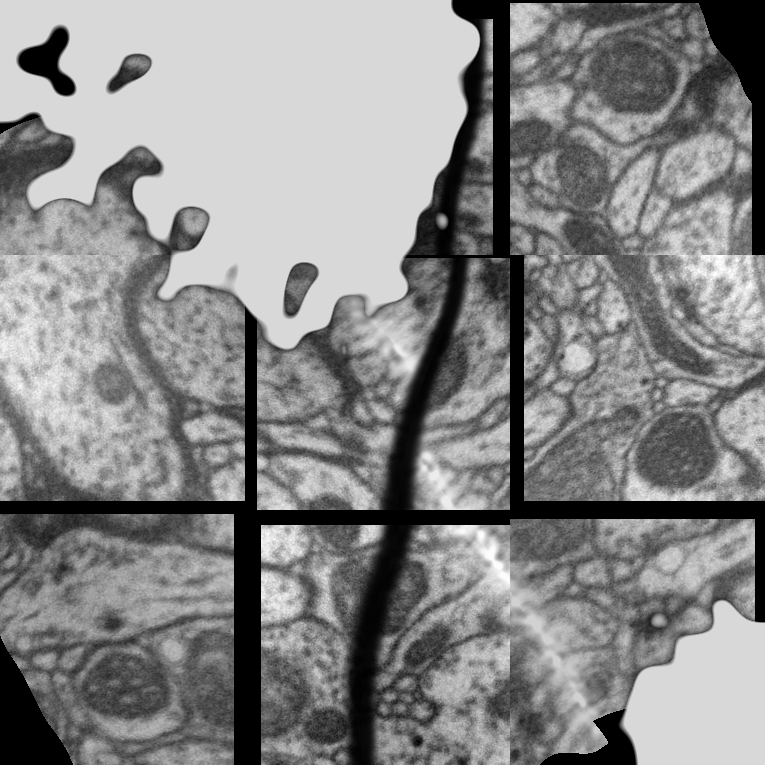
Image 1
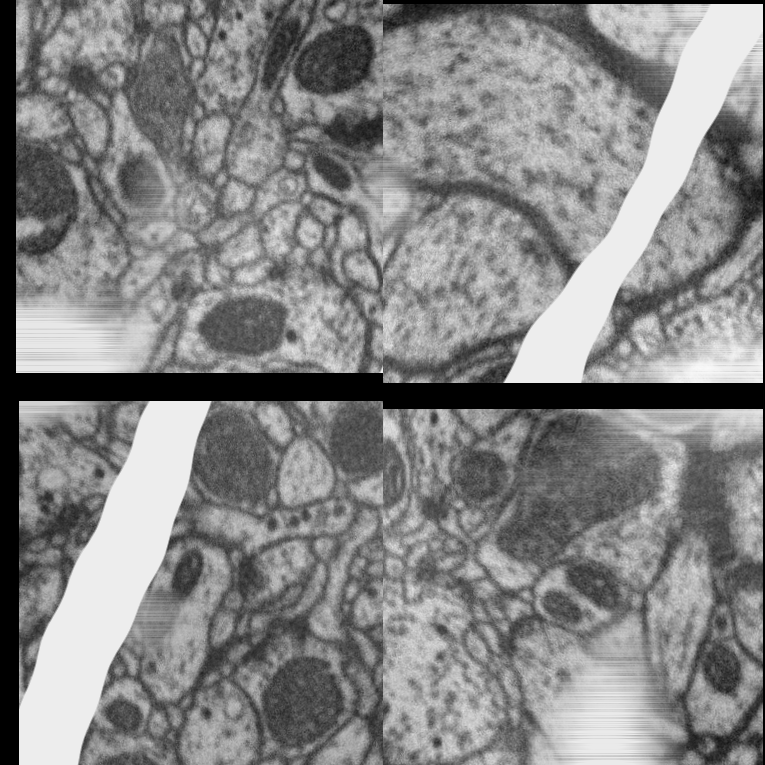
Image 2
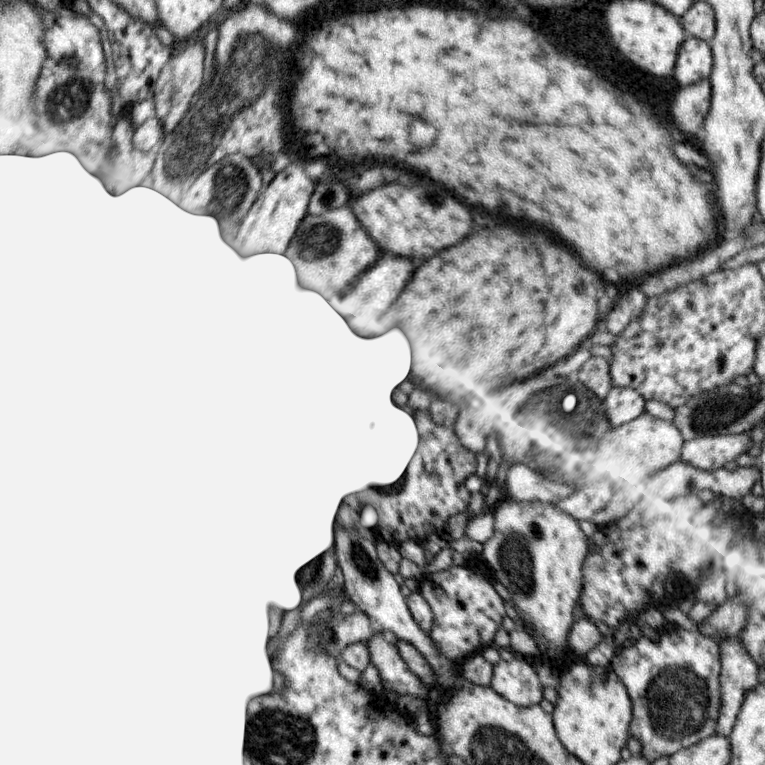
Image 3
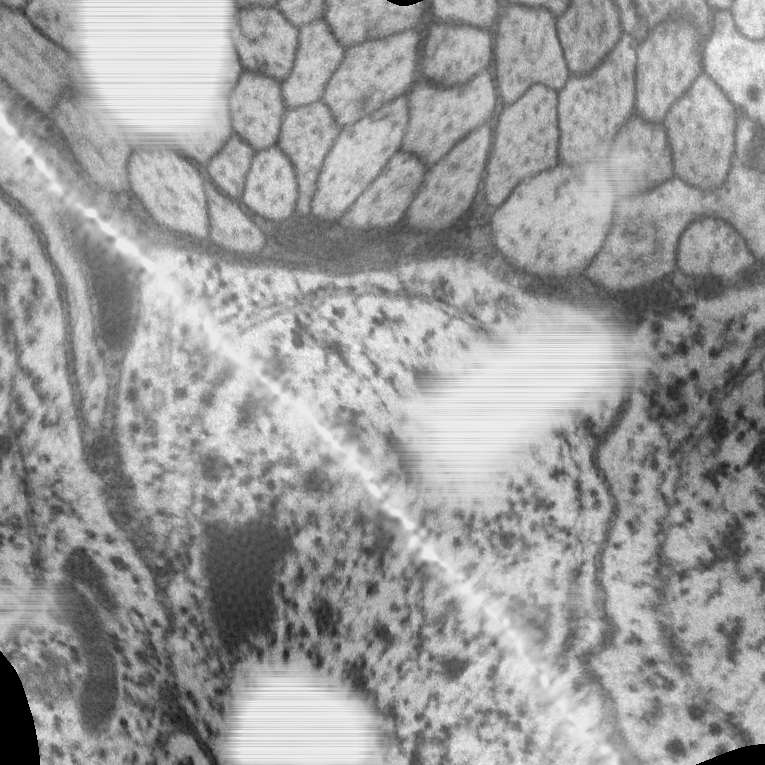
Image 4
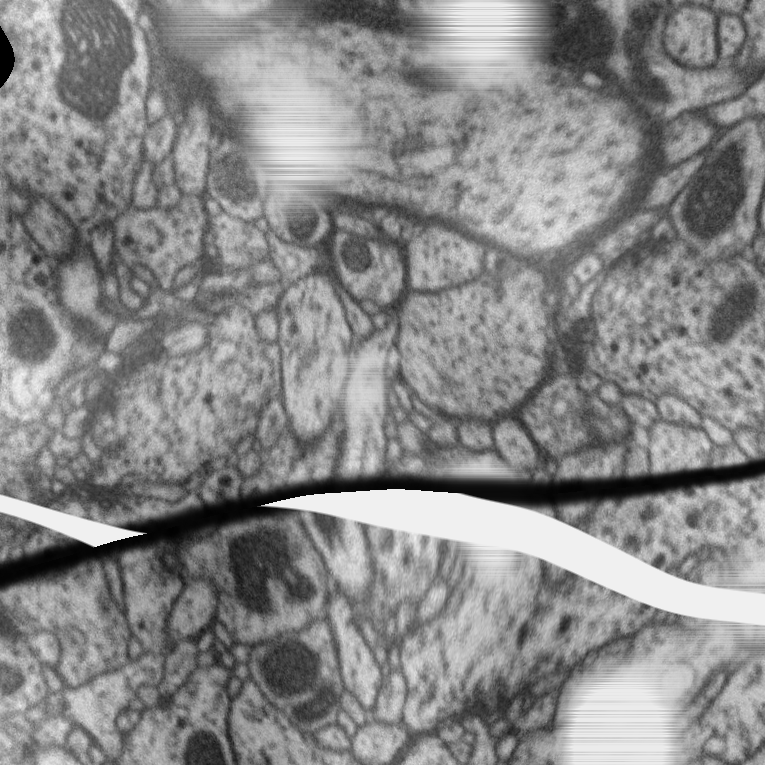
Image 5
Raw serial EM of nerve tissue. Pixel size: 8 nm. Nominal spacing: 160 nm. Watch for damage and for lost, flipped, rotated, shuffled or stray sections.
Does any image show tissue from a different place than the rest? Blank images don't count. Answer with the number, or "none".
4

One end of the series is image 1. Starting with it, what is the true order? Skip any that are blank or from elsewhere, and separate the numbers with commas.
1, 2, 3, 5

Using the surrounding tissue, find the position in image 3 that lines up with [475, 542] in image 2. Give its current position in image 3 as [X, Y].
[145, 149]

